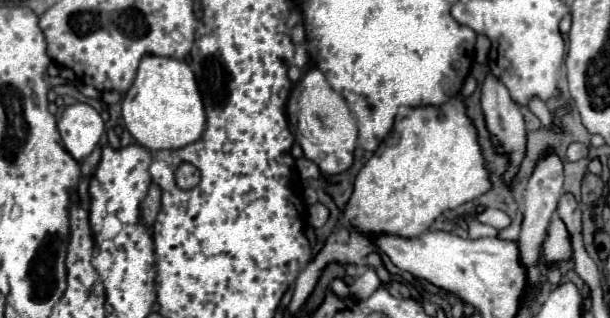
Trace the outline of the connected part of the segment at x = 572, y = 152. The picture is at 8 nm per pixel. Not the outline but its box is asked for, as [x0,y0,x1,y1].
[567,143,589,161]

